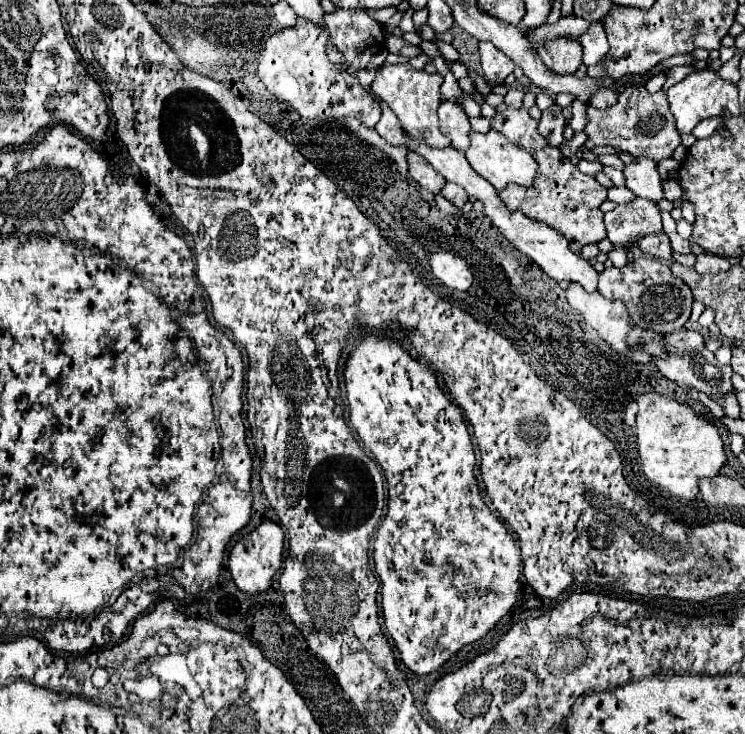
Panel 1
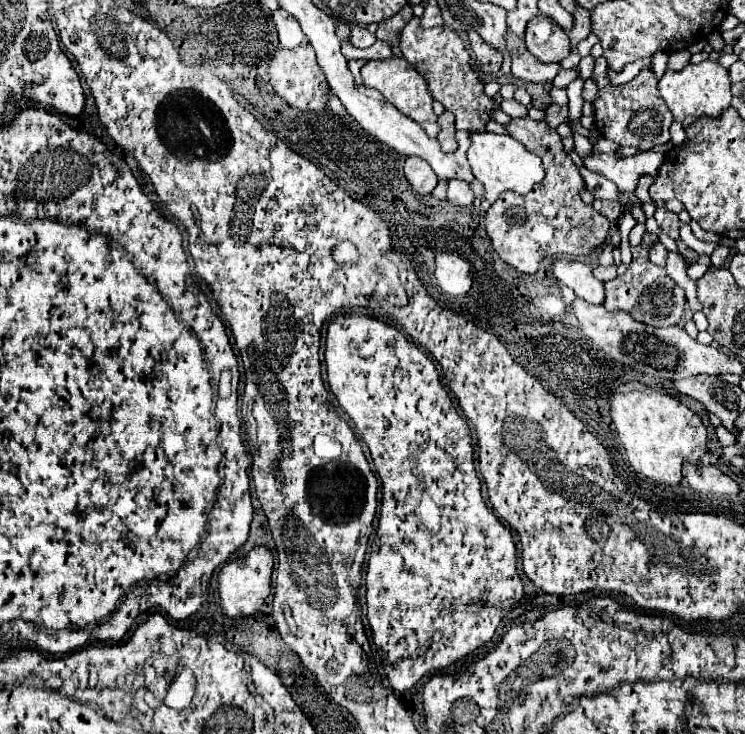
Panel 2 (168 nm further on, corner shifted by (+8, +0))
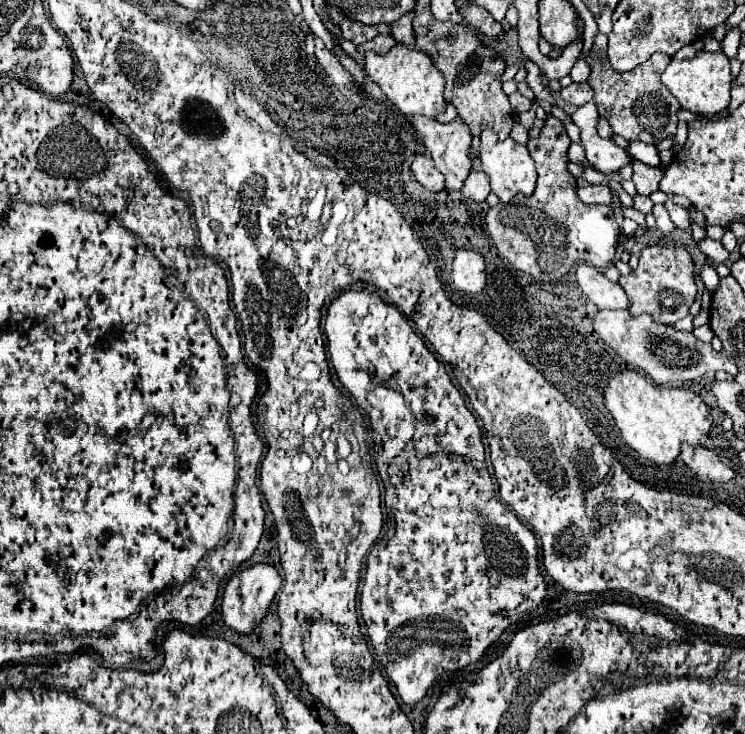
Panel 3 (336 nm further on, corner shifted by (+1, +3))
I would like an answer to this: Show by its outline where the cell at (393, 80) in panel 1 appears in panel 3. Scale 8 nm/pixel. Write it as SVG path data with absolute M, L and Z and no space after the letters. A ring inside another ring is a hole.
M397 43L389 53L379 55L379 53L365 53L365 69L367 75L383 89L383 93L403 111L409 115L423 115L423 117L435 117L445 109L445 99L443 99L443 75L437 71L437 67L431 63L431 59L415 51L409 45Z

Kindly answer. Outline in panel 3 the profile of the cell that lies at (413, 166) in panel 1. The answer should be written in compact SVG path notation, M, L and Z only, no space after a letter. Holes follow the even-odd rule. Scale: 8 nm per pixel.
M417 155L415 161L413 161L413 165L411 165L411 169L413 169L415 179L423 187L427 187L429 191L435 191L437 193L437 191L441 191L445 187L443 175L441 175L441 171L435 169L431 155Z

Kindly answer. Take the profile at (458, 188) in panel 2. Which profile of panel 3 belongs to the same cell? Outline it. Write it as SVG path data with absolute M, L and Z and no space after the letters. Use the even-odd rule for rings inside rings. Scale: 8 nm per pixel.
M471 171L471 175L467 177L465 187L461 189L461 193L463 193L467 199L473 199L473 201L477 201L477 203L485 201L487 195L491 193L489 177L487 177L483 171Z

